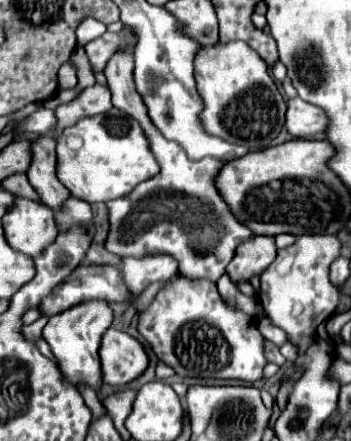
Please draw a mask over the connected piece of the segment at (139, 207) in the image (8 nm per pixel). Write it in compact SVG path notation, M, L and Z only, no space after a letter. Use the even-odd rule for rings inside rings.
M127 44L119 52L115 52L105 70L103 70L109 90L113 94L113 106L123 112L135 116L141 128L145 130L151 150L161 166L161 172L145 182L141 182L131 194L125 198L117 198L107 202L109 206L109 238L107 250L121 258L127 256L149 256L149 254L171 254L179 262L179 272L185 278L205 278L217 282L231 262L235 248L255 236L249 228L239 224L235 216L231 216L229 208L223 204L221 196L215 188L215 174L223 166L221 160L203 158L203 160L187 160L183 156L183 148L173 144L171 140L163 140L155 128L151 128L151 120L147 120L147 108L143 108L143 100L135 92L133 82L133 44Z

